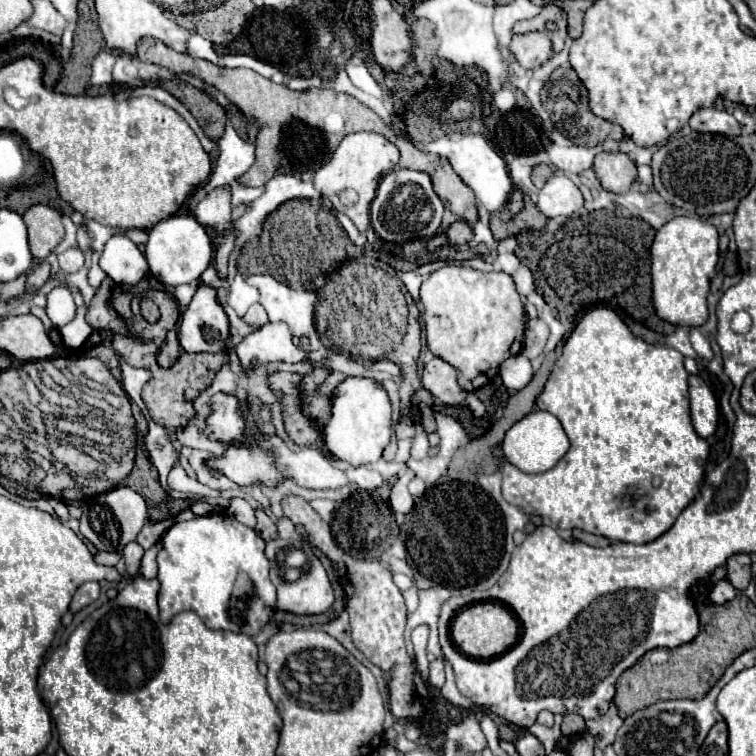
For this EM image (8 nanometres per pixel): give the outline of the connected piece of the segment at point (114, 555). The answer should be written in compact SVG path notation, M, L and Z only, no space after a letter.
M98 552L94 556L94 562L96 564L104 564L104 566L116 566L118 560L120 560L120 554L118 552Z

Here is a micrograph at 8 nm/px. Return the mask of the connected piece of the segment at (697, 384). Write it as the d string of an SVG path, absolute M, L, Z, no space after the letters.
M690 374L688 384L690 384L690 414L694 430L702 438L708 438L710 434L714 434L718 422L716 394L700 374Z

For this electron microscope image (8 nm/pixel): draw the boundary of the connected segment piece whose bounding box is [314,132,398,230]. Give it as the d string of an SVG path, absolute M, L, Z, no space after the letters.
M352 132L344 136L334 154L314 174L316 190L328 198L334 210L346 214L360 230L370 226L370 204L374 200L380 180L392 172L398 164L398 148L380 134L374 132Z

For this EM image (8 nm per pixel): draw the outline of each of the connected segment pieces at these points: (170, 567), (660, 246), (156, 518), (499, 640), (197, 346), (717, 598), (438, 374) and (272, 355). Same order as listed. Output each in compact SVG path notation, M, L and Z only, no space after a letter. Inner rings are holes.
M206 514L196 516L188 522L176 522L164 536L162 548L158 552L158 580L160 580L160 620L170 622L172 616L194 610L208 628L214 630L234 630L254 636L270 616L276 612L276 588L270 578L270 562L264 556L264 540L260 534L226 514Z
M676 216L656 232L650 256L656 314L678 326L704 324L708 318L706 296L718 264L718 230L706 220Z
M138 446L136 464L130 476L124 480L124 484L136 490L148 502L148 514L152 522L160 522L170 516L168 514L168 494L158 482L158 472L154 464L150 462L150 454L146 446Z
M479 602L464 608L451 624L451 637L462 653L490 660L514 646L519 637L519 623L510 610L500 602Z
M200 284L190 306L182 314L178 330L180 346L190 352L222 352L230 348L230 324L228 316L218 300L218 290L206 284ZM204 328L216 330L216 340L208 342L204 338Z
M722 578L722 580L714 582L712 588L708 590L706 602L708 602L708 604L726 604L726 602L730 602L734 596L736 596L736 588L734 588L726 578Z
M432 358L428 364L424 364L422 384L442 404L458 406L466 400L466 392L458 386L456 374L458 372L446 360Z
M268 322L248 334L236 348L242 366L266 362L300 362L304 352L292 344L292 334L284 322Z

